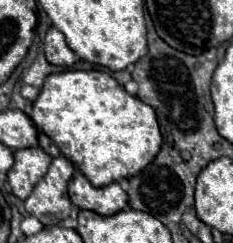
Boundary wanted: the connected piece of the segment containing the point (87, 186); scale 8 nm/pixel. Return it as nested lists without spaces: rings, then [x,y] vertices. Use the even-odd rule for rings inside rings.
[[[83,175],[71,179],[69,197],[79,209],[89,209],[99,215],[113,215],[127,207],[127,193],[121,189],[119,183],[93,187]]]

